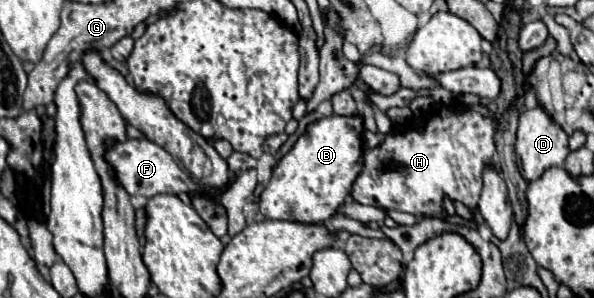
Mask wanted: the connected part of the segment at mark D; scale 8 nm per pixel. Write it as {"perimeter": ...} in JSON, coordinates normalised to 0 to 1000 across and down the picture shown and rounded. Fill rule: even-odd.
{"perimeter":[[[912,359],[902,366],[882,366],[875,379],[875,419],[872,419],[872,466],[869,466],[869,513],[875,534],[875,574],[886,614],[902,607],[912,594],[916,574],[926,560],[949,560],[949,540],[960,513],[956,500],[956,460],[943,426],[923,399],[923,379]]]}

